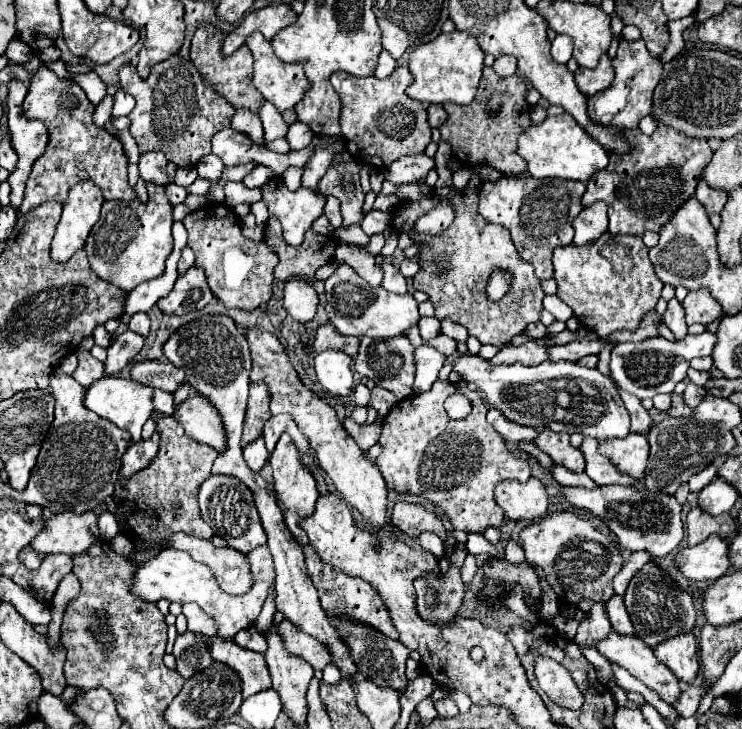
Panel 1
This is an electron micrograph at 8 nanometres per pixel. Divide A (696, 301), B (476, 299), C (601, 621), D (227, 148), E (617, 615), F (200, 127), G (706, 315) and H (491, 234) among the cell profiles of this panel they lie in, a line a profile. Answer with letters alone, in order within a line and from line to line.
A G
B H
C
D
E
F

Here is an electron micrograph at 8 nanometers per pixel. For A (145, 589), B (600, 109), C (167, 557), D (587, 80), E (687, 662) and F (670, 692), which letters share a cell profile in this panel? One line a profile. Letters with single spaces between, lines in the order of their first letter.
A C
B
D
E
F

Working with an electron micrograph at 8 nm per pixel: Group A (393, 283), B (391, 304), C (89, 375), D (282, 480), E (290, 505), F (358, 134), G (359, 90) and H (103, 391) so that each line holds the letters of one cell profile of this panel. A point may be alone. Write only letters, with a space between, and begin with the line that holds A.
A
B
C
D E
F G
H

